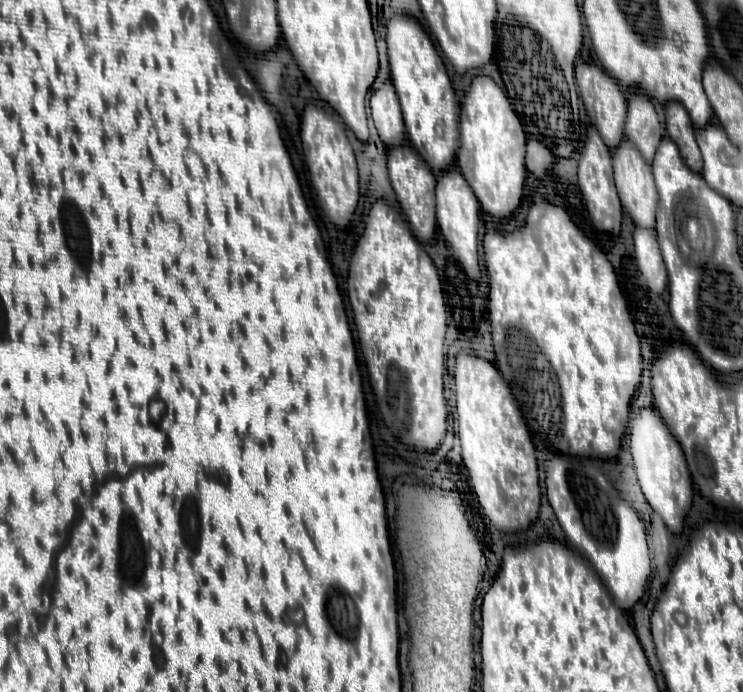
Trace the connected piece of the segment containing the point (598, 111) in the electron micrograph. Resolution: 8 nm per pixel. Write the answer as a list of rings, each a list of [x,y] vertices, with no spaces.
[[[578,62],[576,64],[576,86],[578,86],[580,98],[586,106],[586,114],[590,118],[590,122],[596,126],[596,130],[600,132],[604,144],[610,150],[618,148],[618,144],[624,140],[624,120],[626,120],[626,100],[620,92],[618,82],[614,78],[610,78],[600,66]]]

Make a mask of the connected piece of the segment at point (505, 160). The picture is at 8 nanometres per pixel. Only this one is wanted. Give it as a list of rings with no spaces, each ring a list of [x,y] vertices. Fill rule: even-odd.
[[[480,76],[472,82],[464,96],[460,112],[460,150],[458,168],[468,180],[474,196],[478,198],[484,212],[494,218],[510,216],[522,198],[526,166],[526,134],[512,110],[508,96],[488,76]]]

